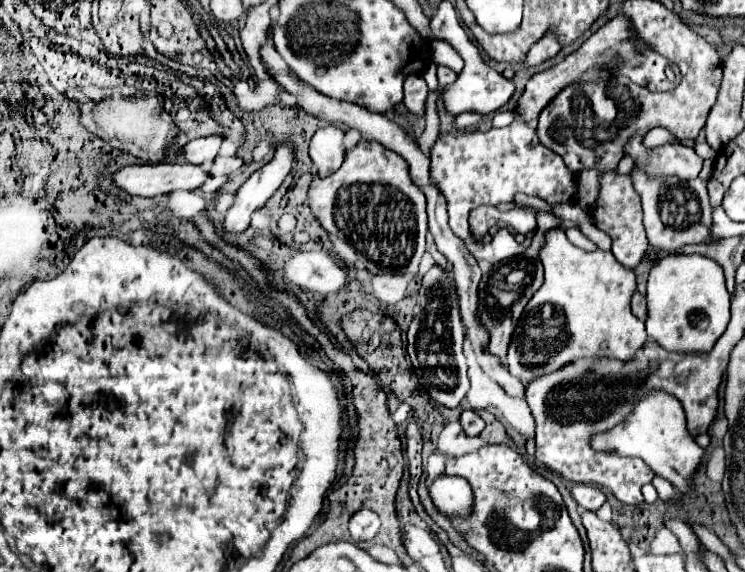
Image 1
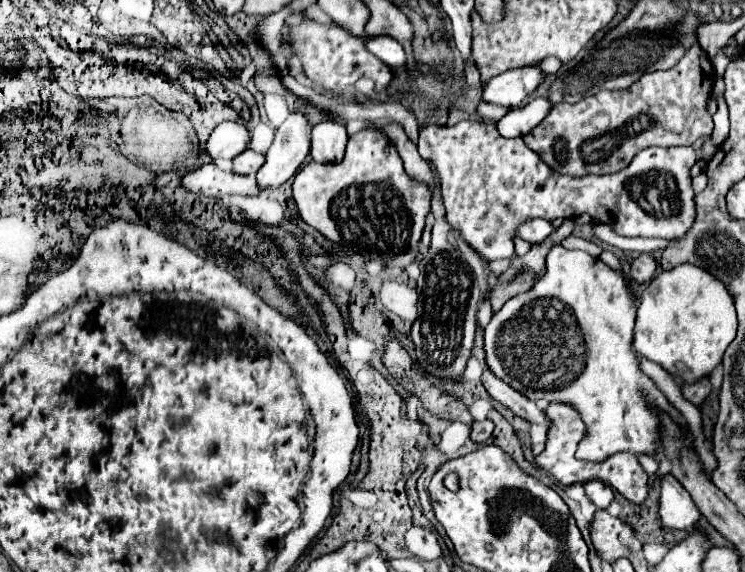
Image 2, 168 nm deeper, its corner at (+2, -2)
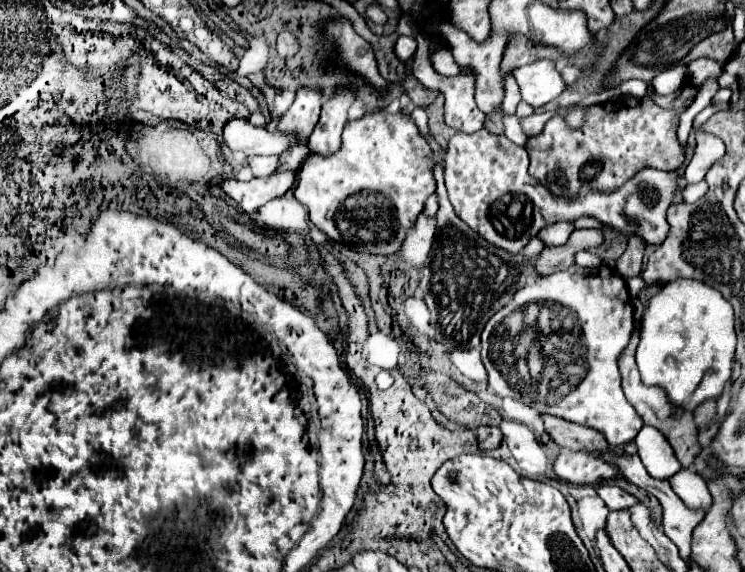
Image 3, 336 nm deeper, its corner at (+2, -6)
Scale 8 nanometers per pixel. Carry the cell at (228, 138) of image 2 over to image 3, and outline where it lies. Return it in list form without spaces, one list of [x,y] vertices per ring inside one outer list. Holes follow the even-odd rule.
[[[231,118],[223,130],[223,138],[233,152],[243,152],[247,156],[279,156],[293,148],[293,144],[299,144],[297,134],[253,126],[247,118]]]

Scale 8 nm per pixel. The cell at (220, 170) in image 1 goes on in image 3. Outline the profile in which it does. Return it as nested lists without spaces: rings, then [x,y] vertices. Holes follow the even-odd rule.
[[[255,156],[249,166],[254,177],[271,176],[279,166],[279,156]]]

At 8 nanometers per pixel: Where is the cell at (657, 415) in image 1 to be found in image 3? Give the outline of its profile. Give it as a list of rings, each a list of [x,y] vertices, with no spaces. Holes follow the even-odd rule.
[[[571,266],[563,272],[537,280],[537,284],[527,284],[517,290],[513,300],[491,316],[481,334],[481,356],[489,372],[491,388],[497,392],[497,396],[517,398],[541,414],[551,414],[595,428],[605,434],[609,446],[623,446],[631,442],[641,430],[643,418],[633,410],[621,390],[621,374],[617,366],[617,358],[627,346],[635,324],[625,280],[617,270],[609,270],[607,266],[601,266],[599,274],[589,268]],[[513,326],[523,328],[521,332],[513,332]],[[549,356],[553,356],[551,362]]]

